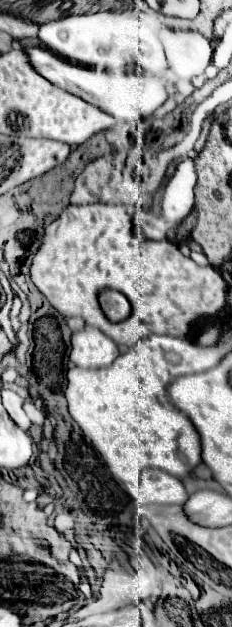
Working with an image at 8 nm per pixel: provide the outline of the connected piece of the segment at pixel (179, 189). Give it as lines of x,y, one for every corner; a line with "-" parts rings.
185,159
177,165
175,175
163,187
161,215
172,224
180,223
194,206
194,187
197,182
193,159

